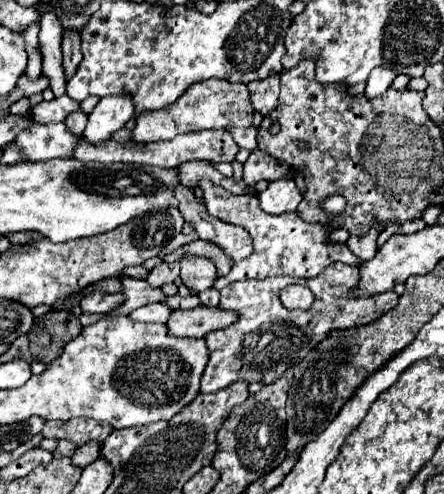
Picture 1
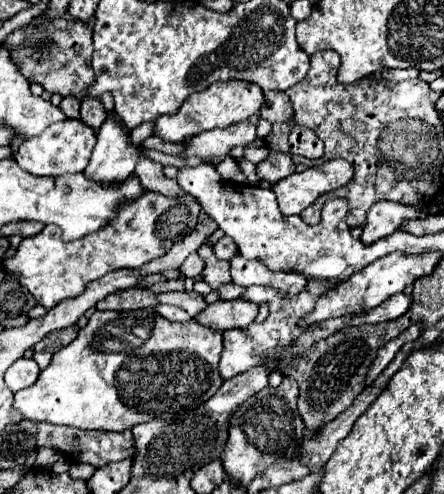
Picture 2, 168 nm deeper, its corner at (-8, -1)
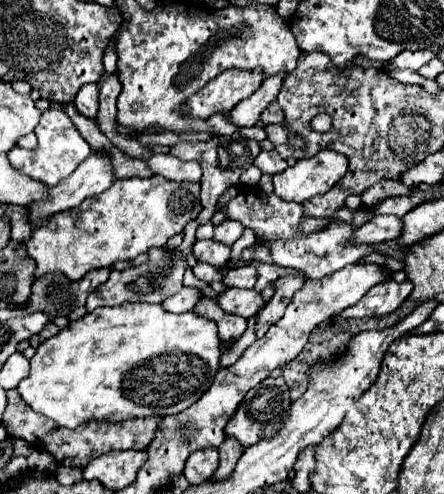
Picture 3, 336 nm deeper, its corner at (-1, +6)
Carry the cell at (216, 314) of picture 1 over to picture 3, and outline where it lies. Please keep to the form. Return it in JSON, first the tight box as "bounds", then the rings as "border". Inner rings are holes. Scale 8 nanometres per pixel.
{"bounds":[217,289,267,319],"border":[[[227,289],[225,293],[219,295],[217,303],[223,311],[245,319],[257,315],[267,305],[261,293],[257,293],[255,289]]]}

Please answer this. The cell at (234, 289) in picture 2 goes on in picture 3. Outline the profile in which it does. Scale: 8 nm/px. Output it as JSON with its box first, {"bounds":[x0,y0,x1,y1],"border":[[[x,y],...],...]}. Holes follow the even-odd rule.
{"bounds":[225,267,257,289],"border":[[[239,267],[239,269],[229,269],[227,277],[225,277],[225,285],[227,287],[243,287],[243,289],[253,289],[255,281],[257,281],[257,269],[255,267]]]}

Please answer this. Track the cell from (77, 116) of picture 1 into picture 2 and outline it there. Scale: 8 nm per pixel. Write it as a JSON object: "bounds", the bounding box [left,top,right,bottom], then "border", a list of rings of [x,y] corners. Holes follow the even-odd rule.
{"bounds":[80,96,106,130],"border":[[[86,96],[80,104],[80,120],[90,126],[92,130],[98,130],[106,118],[106,110],[98,98]]]}

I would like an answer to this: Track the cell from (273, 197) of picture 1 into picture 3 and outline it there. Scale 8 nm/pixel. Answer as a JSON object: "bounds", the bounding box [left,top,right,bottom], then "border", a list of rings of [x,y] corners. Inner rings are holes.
{"bounds":[273,151,347,203],"border":[[[319,151],[315,157],[299,159],[293,167],[273,177],[275,195],[283,201],[303,203],[315,195],[327,193],[347,173],[347,157],[337,151]]]}

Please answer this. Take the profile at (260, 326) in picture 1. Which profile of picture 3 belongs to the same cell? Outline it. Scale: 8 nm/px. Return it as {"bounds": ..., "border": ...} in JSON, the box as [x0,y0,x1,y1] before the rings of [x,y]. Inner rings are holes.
{"bounds":[340,279,413,319],"border":[[[393,279],[383,281],[369,289],[366,295],[353,307],[347,308],[340,313],[343,319],[365,317],[381,317],[393,313],[413,291],[413,283],[407,279],[403,283],[395,283]]]}

